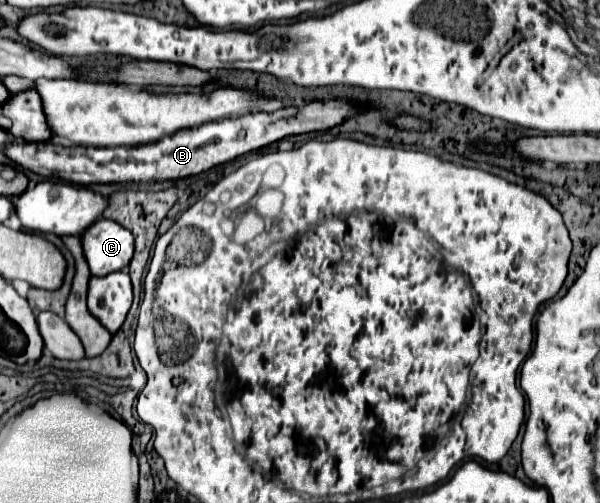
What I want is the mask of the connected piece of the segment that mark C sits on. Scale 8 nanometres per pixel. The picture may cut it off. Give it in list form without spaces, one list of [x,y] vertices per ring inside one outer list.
[[[100,218],[82,234],[82,246],[94,276],[122,270],[134,256],[134,236],[114,220]]]

